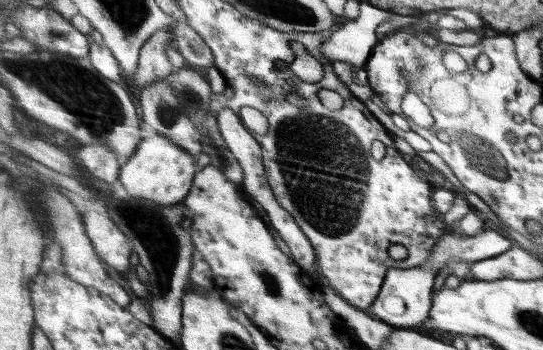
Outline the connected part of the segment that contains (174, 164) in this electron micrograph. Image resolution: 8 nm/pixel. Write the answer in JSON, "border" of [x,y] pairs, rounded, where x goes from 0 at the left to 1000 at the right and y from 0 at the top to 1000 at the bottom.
{"border":[[[274,374],[265,403],[252,417],[252,431],[241,446],[238,466],[221,477],[217,509],[241,563],[262,563],[304,586],[326,583],[341,569],[363,491],[363,449],[341,434],[320,403]]]}

